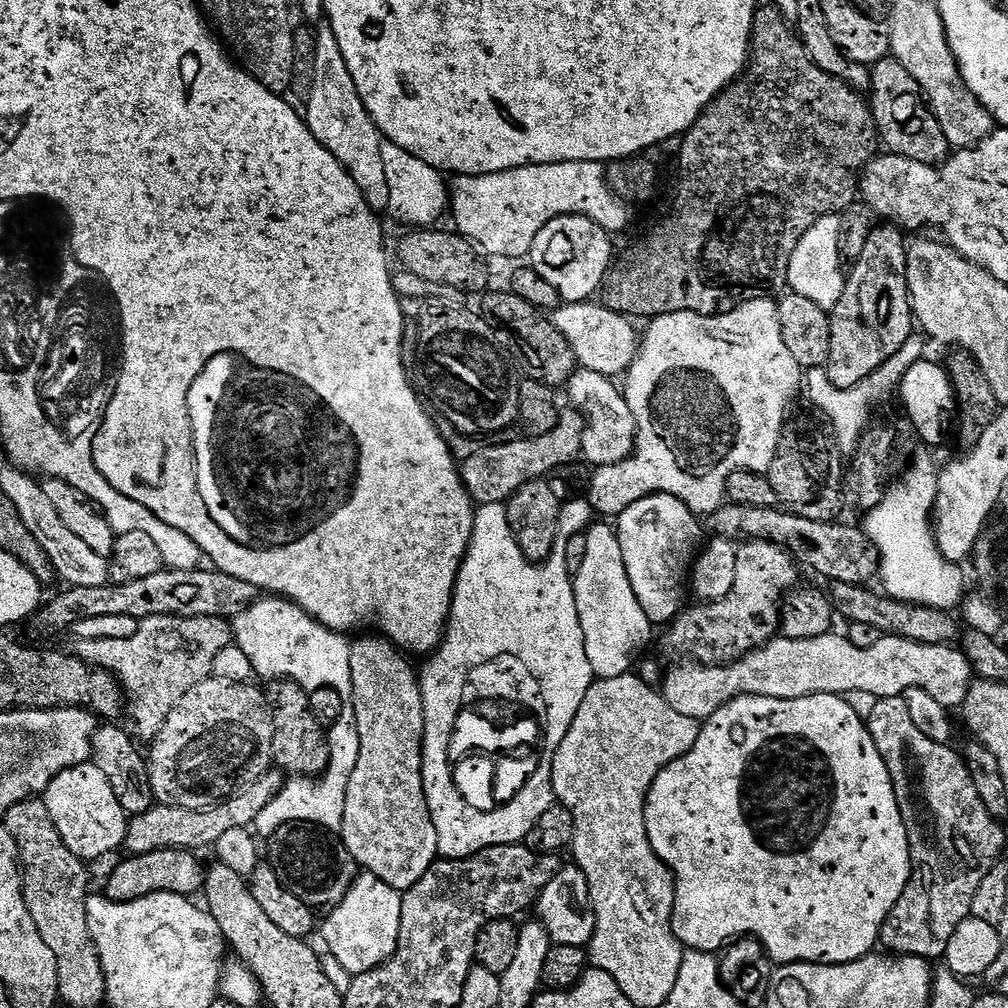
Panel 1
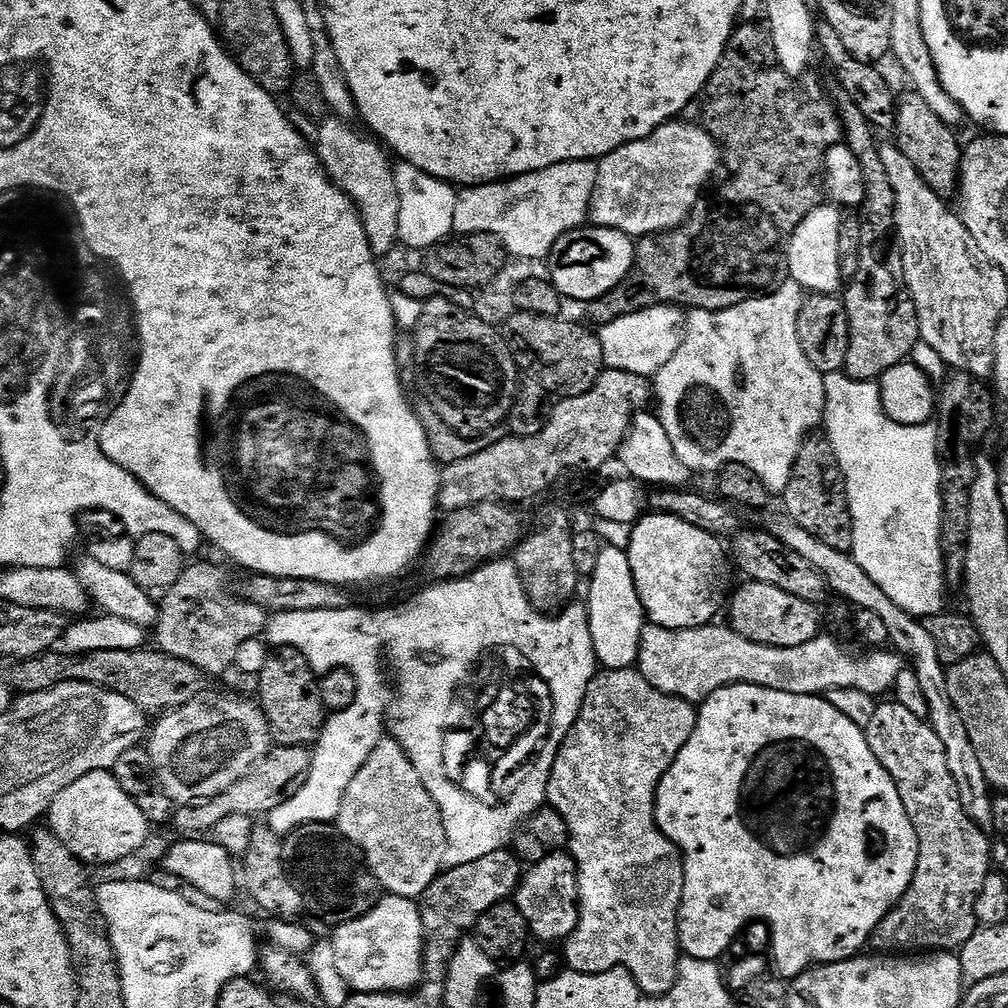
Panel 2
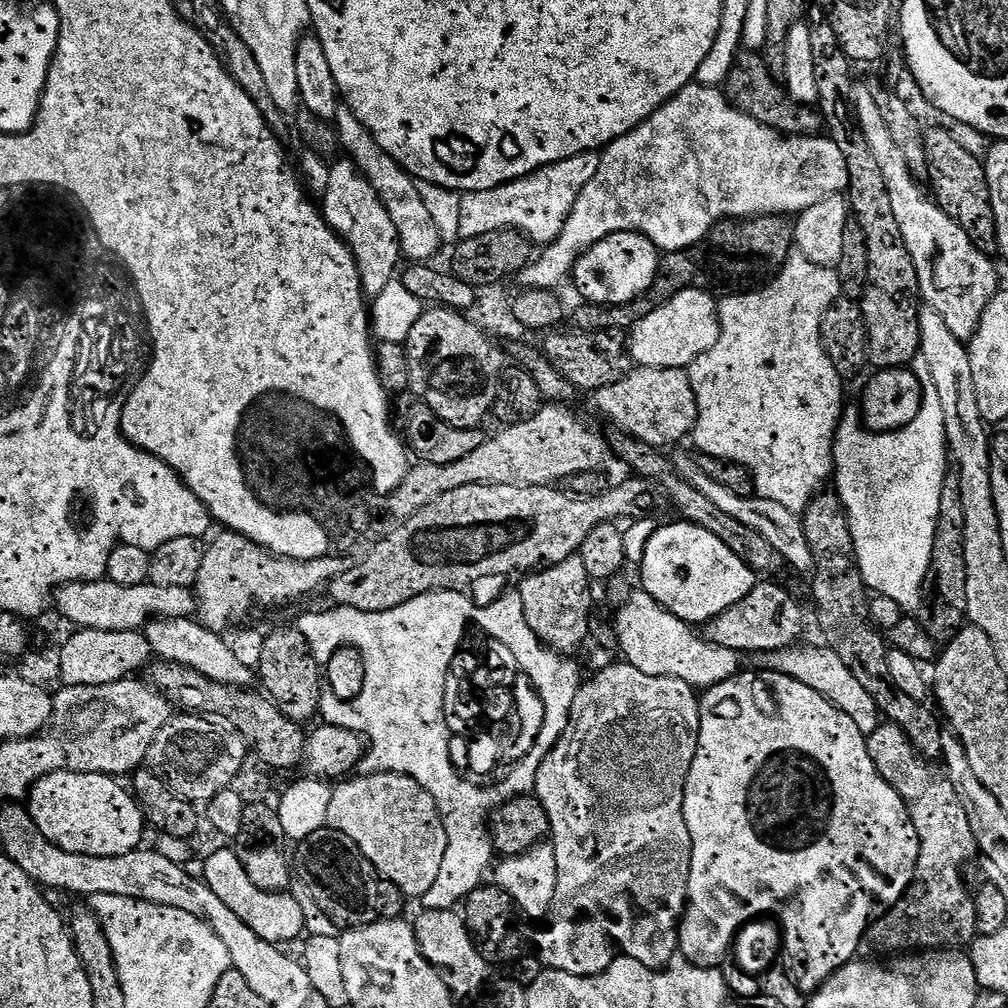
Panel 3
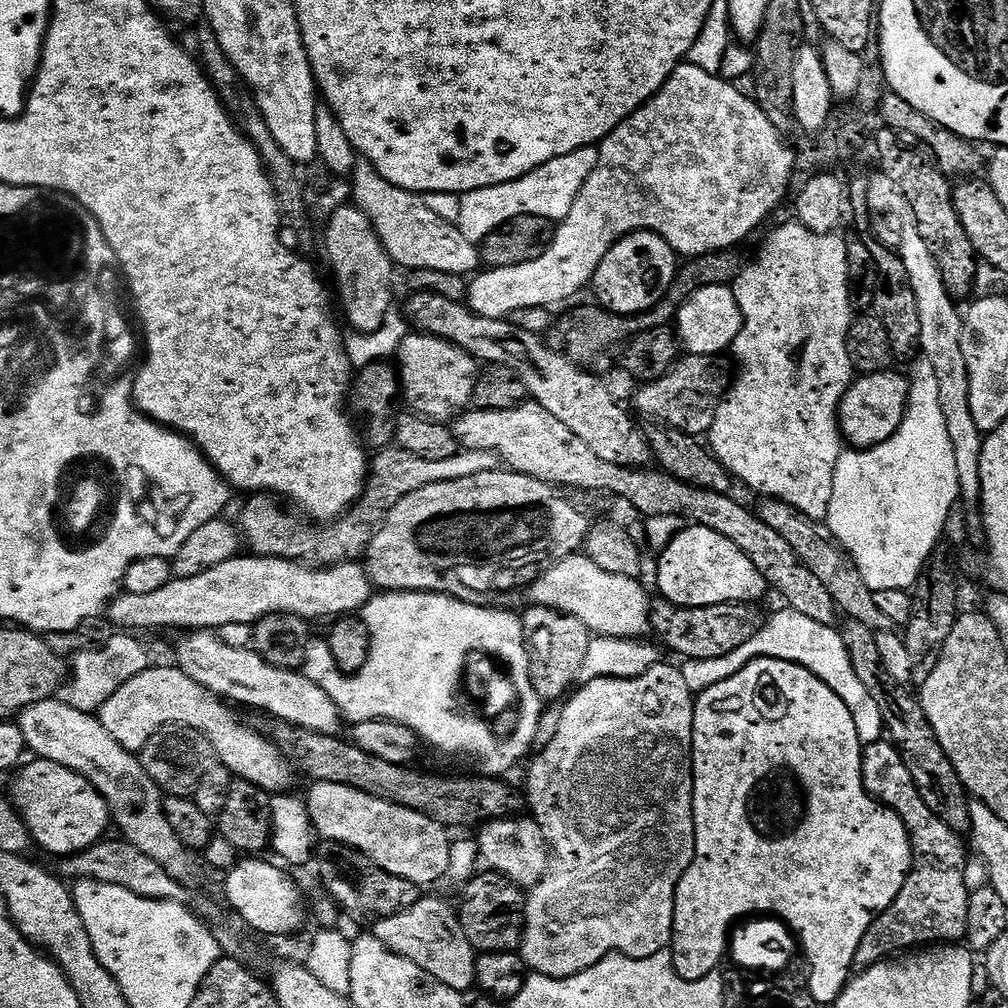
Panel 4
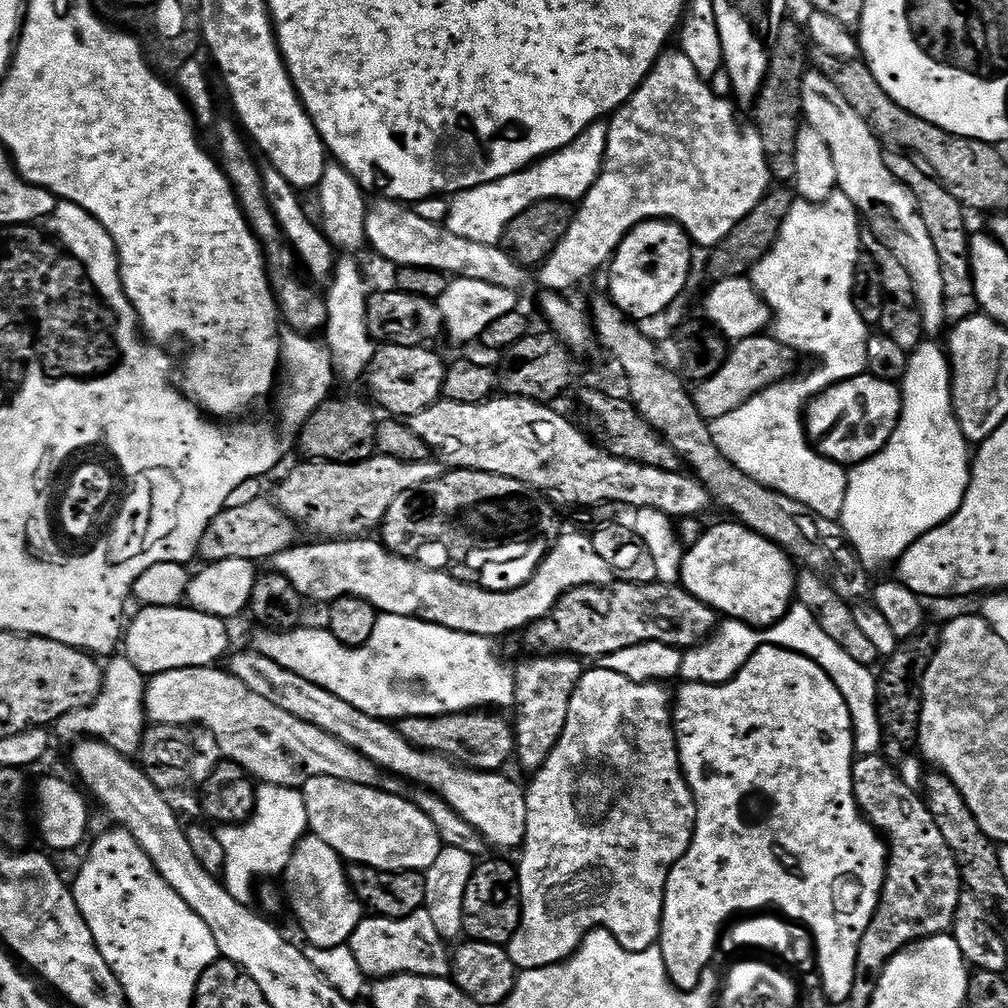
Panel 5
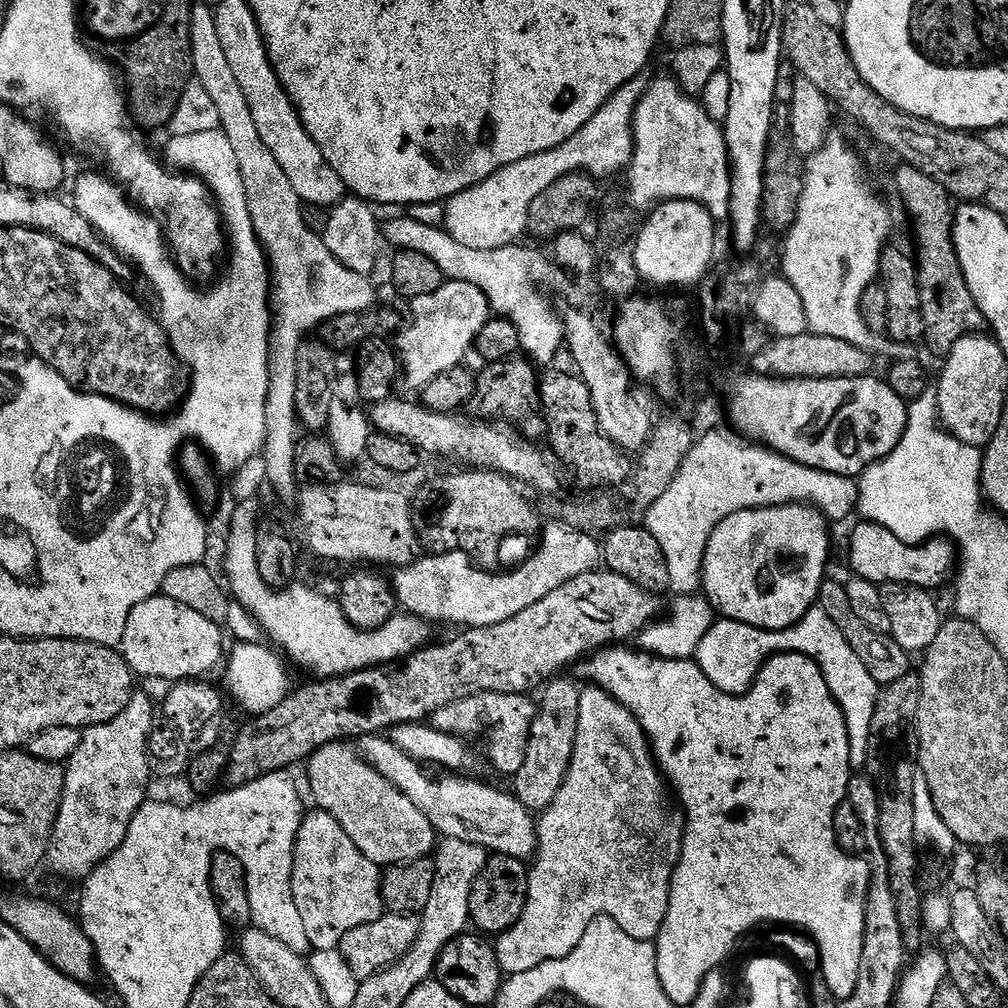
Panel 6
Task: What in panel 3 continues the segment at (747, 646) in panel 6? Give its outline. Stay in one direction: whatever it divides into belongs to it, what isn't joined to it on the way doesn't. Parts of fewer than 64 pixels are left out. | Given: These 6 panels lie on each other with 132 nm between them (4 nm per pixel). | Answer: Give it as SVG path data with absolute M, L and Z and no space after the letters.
M793 646L783 648L781 652L757 655L755 667L760 670L781 672L806 686L810 686L810 690L822 694L833 706L842 710L842 714L851 718L854 726L858 726L858 730L862 730L862 734L867 738L882 722L880 708L874 702L874 698L870 698L870 690L866 690L866 686L862 686L862 682L858 682L858 678L854 678L854 674L850 674L846 662L842 662L842 658L838 658L838 654L834 654L831 648L827 646L819 646L820 648L800 647Z

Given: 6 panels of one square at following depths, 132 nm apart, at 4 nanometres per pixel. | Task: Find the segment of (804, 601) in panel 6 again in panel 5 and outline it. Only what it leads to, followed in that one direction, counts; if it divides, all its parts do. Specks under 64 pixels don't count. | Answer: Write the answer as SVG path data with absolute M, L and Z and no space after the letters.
M730 522L732 524L716 524L709 530L705 536L700 536L696 540L696 545L691 549L690 547L684 553L684 561L680 563L680 584L687 592L694 598L698 598L702 602L706 602L717 614L721 617L729 620L740 620L742 623L750 624L754 628L763 630L772 624L777 624L783 616L788 613L788 609L792 607L794 603L794 597L796 595L796 577L798 575L797 569L792 569L794 566L794 560L789 556L786 551L775 544L773 541L766 539L762 534L752 532L750 529L745 528L739 522Z

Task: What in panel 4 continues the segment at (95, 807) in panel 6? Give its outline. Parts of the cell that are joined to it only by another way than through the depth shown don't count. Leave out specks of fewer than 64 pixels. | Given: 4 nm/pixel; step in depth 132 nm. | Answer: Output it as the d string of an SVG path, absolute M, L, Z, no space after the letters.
M132 634L116 635L120 636L110 637L101 648L88 648L70 660L70 675L58 693L58 699L63 704L74 706L74 710L99 713L100 707L107 702L110 694L114 694L114 690L126 686L130 678L142 674L150 667L148 652L144 649L143 642L135 640L140 638Z

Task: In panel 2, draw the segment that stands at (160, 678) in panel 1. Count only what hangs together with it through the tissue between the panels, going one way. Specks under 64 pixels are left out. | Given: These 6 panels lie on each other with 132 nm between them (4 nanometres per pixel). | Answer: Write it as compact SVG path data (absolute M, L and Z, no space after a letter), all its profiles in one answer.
M189 563L180 581L167 589L168 597L159 605L160 619L154 629L155 647L159 651L190 662L209 677L231 669L242 642L263 637L270 619L263 608L254 606L247 598L236 597L228 589L224 570L219 564Z

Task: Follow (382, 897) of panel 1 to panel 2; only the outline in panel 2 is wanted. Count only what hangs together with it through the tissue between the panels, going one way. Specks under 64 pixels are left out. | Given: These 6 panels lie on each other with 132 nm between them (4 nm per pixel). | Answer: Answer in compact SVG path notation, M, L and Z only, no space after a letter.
M385 895L362 918L339 925L333 932L330 939L338 970L353 993L411 993L425 979L424 927L416 900Z

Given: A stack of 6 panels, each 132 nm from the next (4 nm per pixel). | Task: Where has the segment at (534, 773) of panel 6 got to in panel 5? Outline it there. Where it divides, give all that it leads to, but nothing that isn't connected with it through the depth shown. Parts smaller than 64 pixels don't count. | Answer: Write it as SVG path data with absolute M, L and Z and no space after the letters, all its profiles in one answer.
M548 654L543 658L532 658L515 667L516 703L514 713L515 759L520 759L528 774L534 774L546 762L550 750L562 738L566 726L566 714L570 714L570 698L583 678L585 665L575 656Z

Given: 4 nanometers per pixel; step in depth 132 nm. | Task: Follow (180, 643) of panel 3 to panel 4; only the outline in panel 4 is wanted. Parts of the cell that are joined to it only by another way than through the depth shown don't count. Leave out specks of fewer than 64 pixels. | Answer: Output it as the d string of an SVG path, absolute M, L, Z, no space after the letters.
M196 630L185 636L188 637L176 648L175 663L187 676L194 678L198 686L233 705L245 704L248 708L269 712L272 720L282 720L285 724L327 736L341 735L342 717L338 706L322 690L322 686L314 686L303 671L290 672L270 666L270 662L266 662L251 647L226 646L219 635L208 630Z

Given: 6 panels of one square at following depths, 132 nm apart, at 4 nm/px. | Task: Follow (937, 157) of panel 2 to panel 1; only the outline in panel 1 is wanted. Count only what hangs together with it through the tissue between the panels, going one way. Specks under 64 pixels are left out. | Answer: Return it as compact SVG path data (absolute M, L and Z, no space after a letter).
M891 58L871 65L871 70L870 107L883 147L893 156L910 158L914 162L933 166L943 164L950 155L948 139L946 134L942 134L942 126L938 126L938 118L934 118L924 99L924 92L918 82L914 82L910 70L906 70L902 62Z

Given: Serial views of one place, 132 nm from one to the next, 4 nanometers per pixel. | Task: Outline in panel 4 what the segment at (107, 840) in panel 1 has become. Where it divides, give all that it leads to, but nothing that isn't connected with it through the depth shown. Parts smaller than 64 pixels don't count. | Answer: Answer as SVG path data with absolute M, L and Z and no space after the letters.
M36 758L31 762L33 764L25 763L15 773L10 799L16 813L24 819L35 847L45 848L52 856L67 858L105 839L108 824L110 828L110 813L96 787L86 782L82 774L53 760Z

